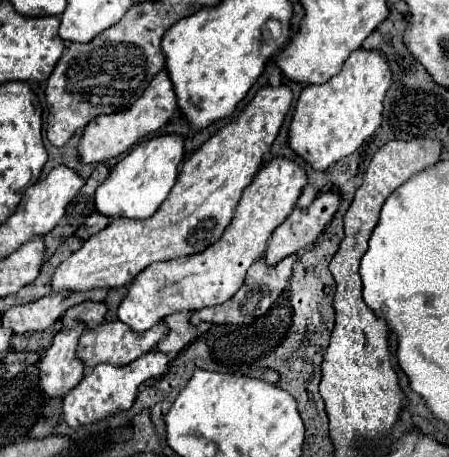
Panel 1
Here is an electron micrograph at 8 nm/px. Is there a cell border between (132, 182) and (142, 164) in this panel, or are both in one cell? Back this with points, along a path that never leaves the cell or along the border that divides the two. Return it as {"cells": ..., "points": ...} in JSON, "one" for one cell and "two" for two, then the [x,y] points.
{"cells":"one","points":[[125,181]]}

